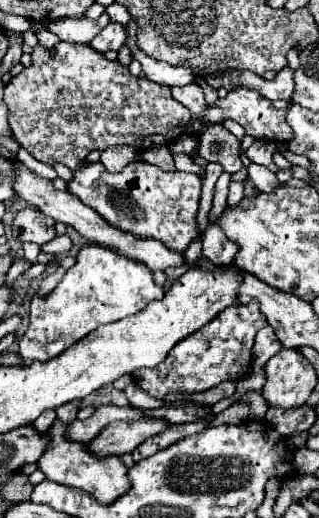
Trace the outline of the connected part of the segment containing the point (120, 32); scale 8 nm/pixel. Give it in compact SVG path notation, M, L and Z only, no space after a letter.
M110 21L102 33L98 33L98 37L94 37L94 41L90 41L90 47L100 51L100 53L106 53L106 51L118 51L122 45L126 45L126 29L124 25L116 23L116 21Z

